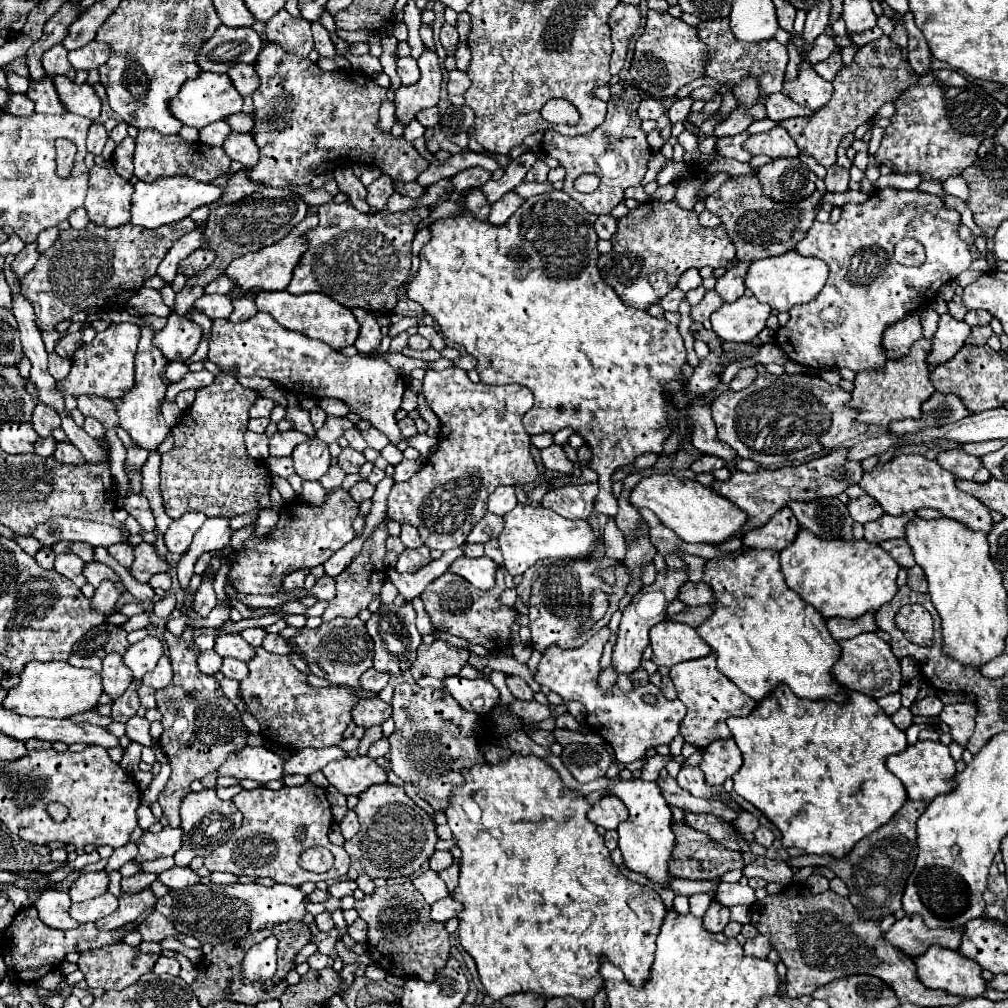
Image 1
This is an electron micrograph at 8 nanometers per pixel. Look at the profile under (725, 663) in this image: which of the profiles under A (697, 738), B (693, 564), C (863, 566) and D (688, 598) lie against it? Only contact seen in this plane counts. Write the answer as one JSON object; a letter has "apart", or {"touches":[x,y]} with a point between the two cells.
{"A":{"touches":[730,679]},"B":{"touches":[702,570]},"C":{"touches":[797,592]},"D":{"touches":[711,589]}}

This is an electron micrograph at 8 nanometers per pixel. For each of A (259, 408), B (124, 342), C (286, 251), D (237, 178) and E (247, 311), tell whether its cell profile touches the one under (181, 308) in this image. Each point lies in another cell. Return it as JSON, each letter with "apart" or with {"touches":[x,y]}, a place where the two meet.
{"A":"apart","B":"apart","C":{"touches":[265,246]},"D":{"touches":[238,200]},"E":"apart"}

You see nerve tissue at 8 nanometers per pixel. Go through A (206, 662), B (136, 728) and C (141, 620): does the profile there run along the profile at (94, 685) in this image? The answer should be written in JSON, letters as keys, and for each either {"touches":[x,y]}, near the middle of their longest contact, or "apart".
{"A":"apart","B":"apart","C":"apart"}

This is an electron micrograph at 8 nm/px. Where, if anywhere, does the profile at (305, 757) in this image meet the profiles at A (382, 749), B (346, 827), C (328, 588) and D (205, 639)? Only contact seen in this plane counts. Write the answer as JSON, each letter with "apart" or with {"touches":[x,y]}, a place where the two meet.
{"A":"apart","B":"apart","C":"apart","D":"apart"}

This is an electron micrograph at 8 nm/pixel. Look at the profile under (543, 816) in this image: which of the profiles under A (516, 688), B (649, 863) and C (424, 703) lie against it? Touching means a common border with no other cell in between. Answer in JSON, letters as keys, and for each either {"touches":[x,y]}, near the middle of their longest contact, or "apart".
{"A":"apart","B":{"touches":[552,768]},"C":{"touches":[463,781]}}

